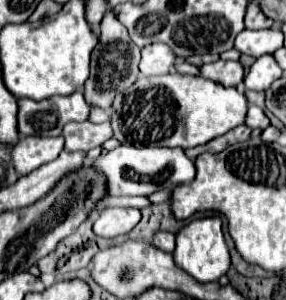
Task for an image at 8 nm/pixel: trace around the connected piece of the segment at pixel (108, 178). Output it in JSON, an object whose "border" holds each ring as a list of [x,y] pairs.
{"border":[[[117,146],[115,150],[101,154],[91,168],[105,176],[107,196],[149,196],[161,188],[191,182],[195,178],[195,164],[185,156],[181,148],[161,146]]]}

